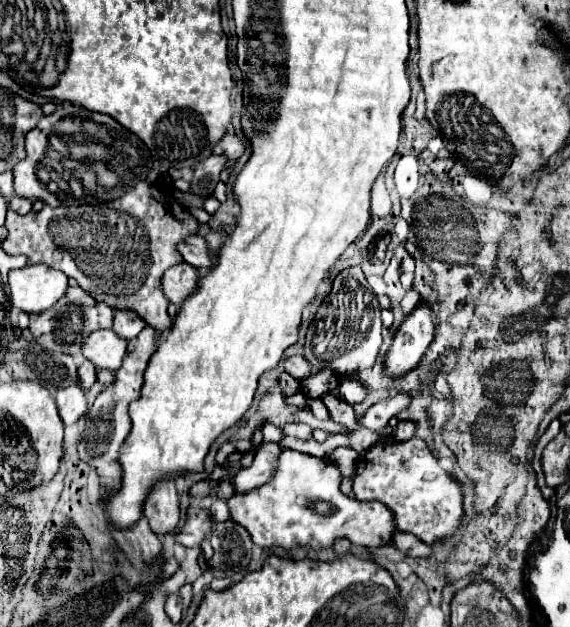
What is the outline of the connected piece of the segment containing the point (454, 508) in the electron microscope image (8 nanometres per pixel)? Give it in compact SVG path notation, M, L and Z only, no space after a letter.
M413 437L403 443L375 443L357 461L353 493L359 501L381 501L395 513L399 531L413 533L425 543L455 535L465 509L461 483L439 467L439 457L425 441Z

